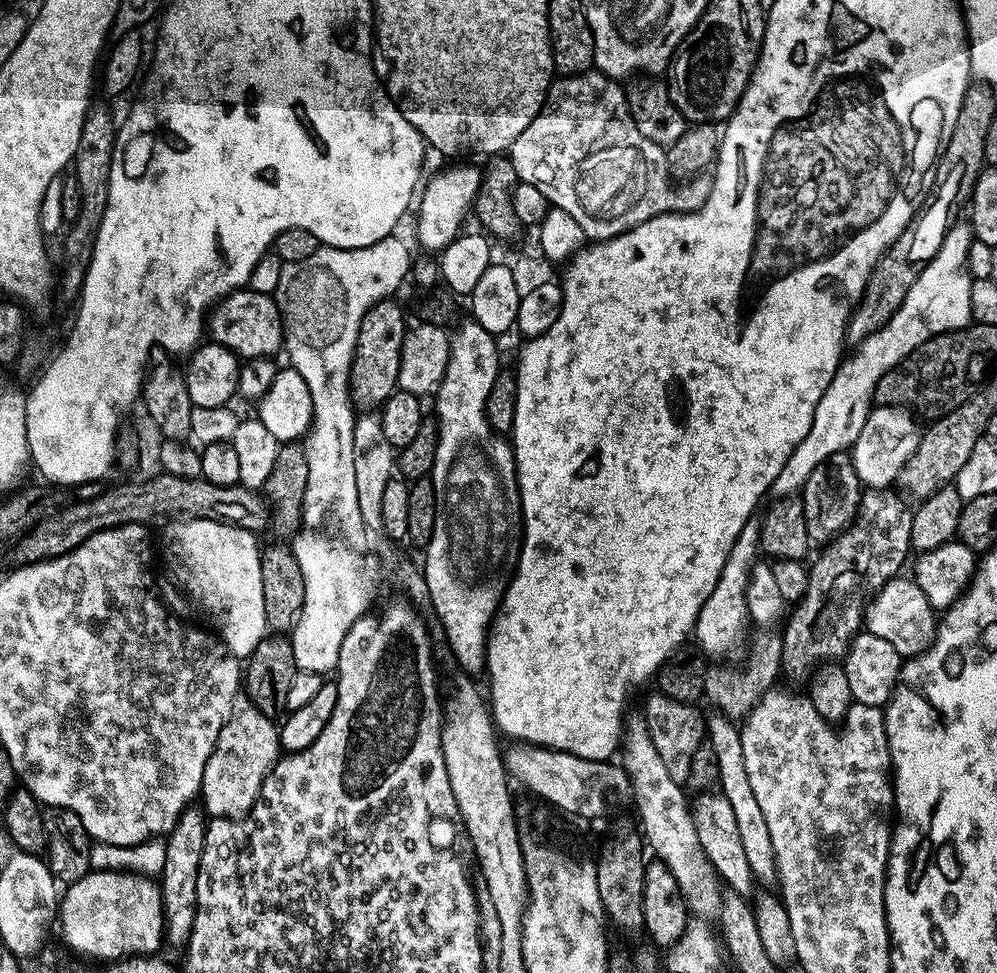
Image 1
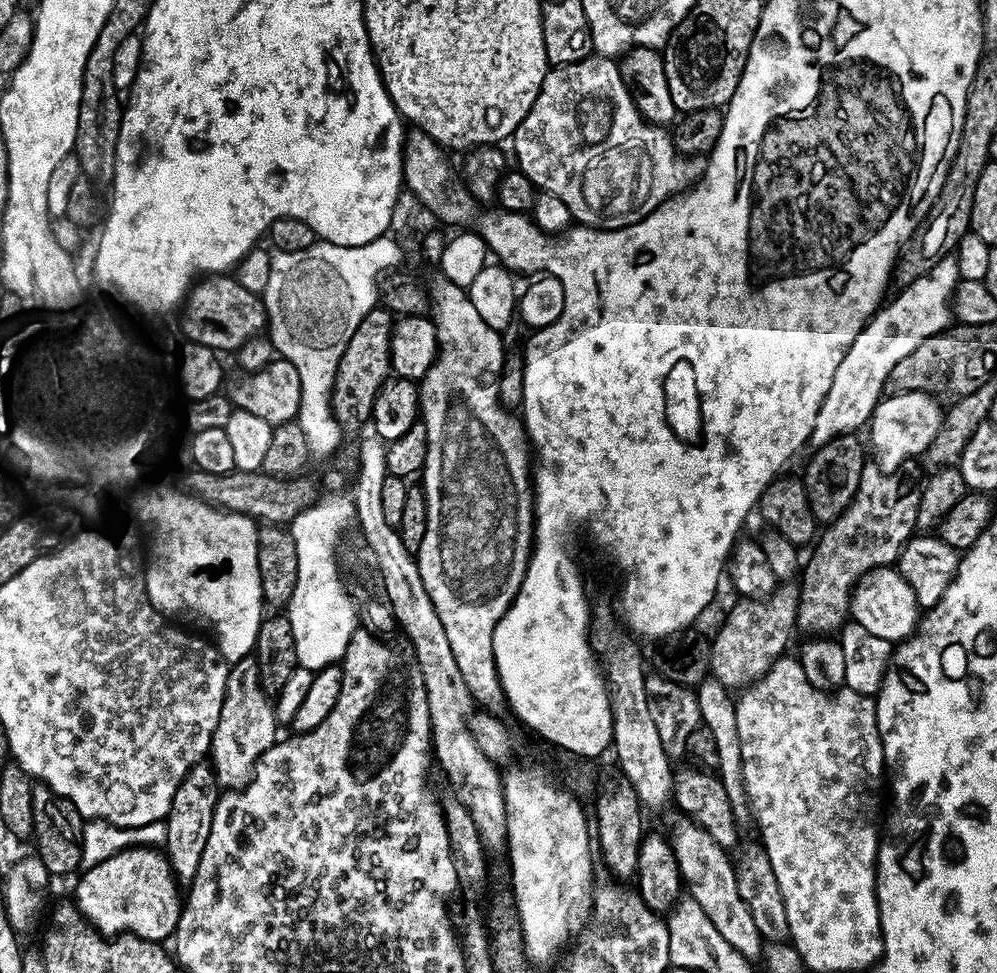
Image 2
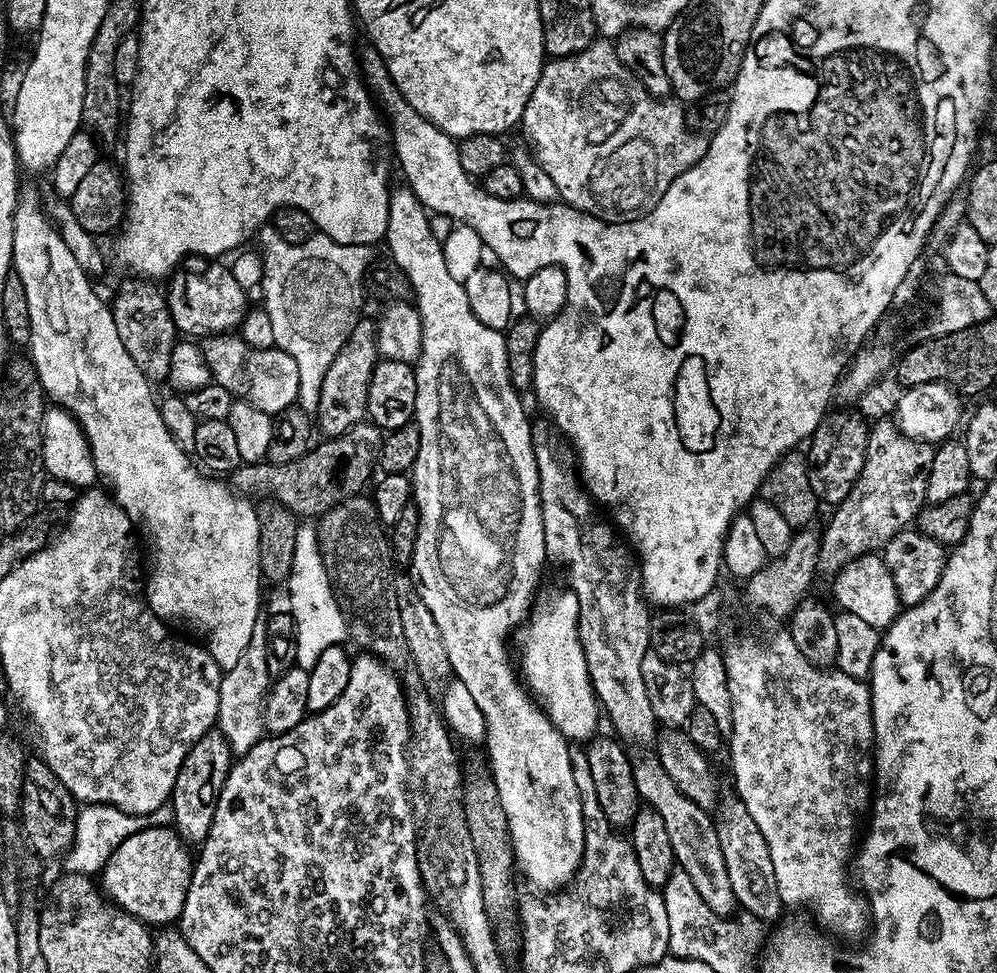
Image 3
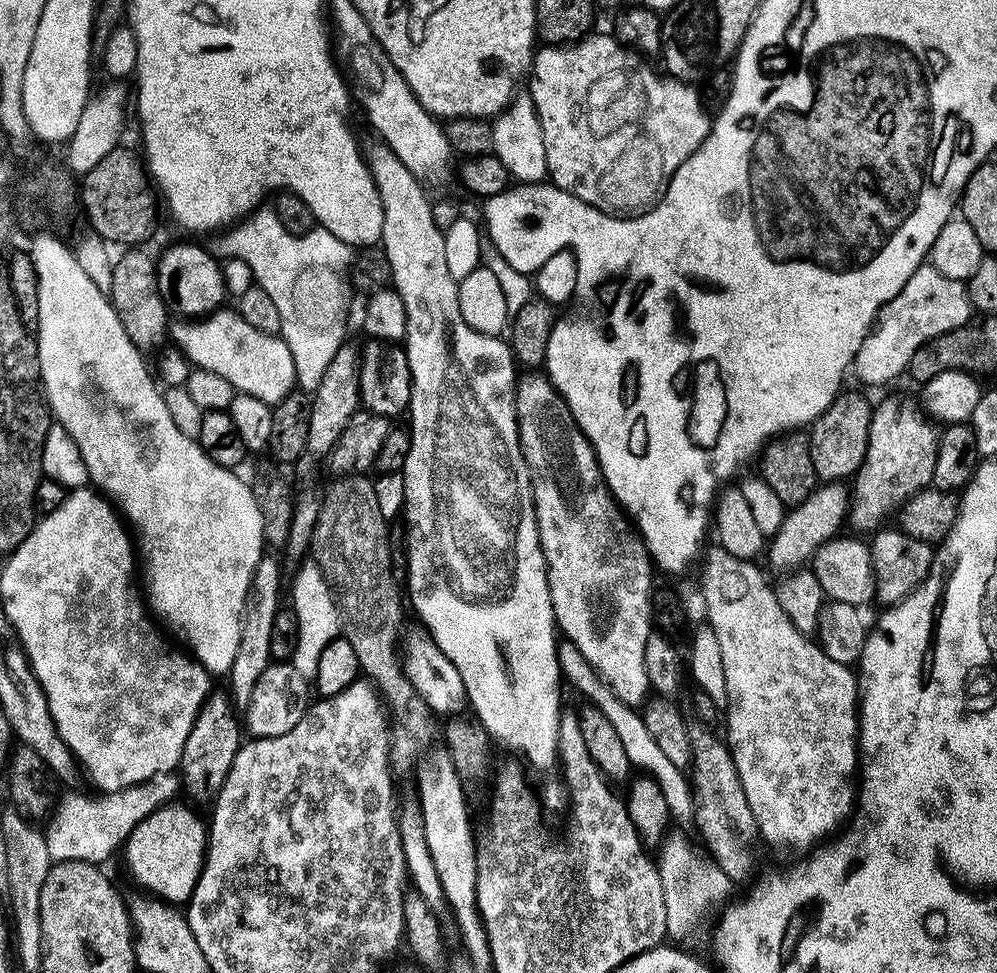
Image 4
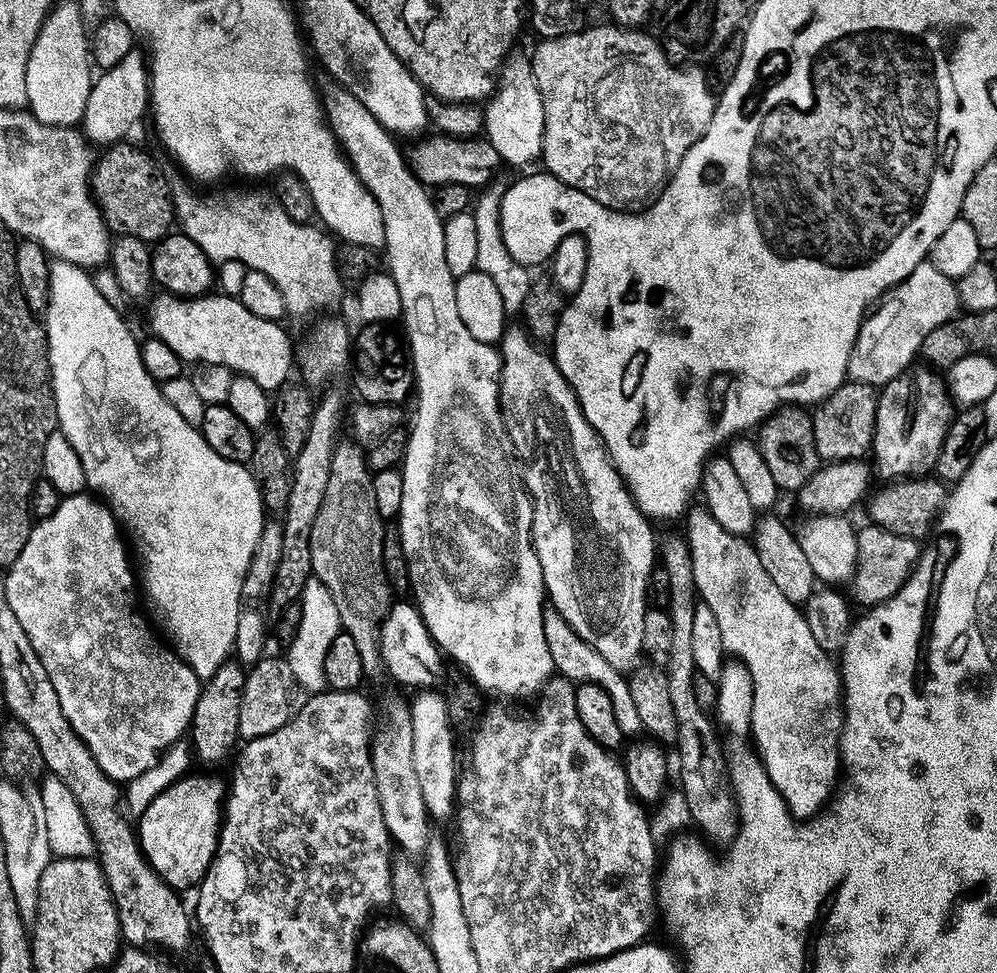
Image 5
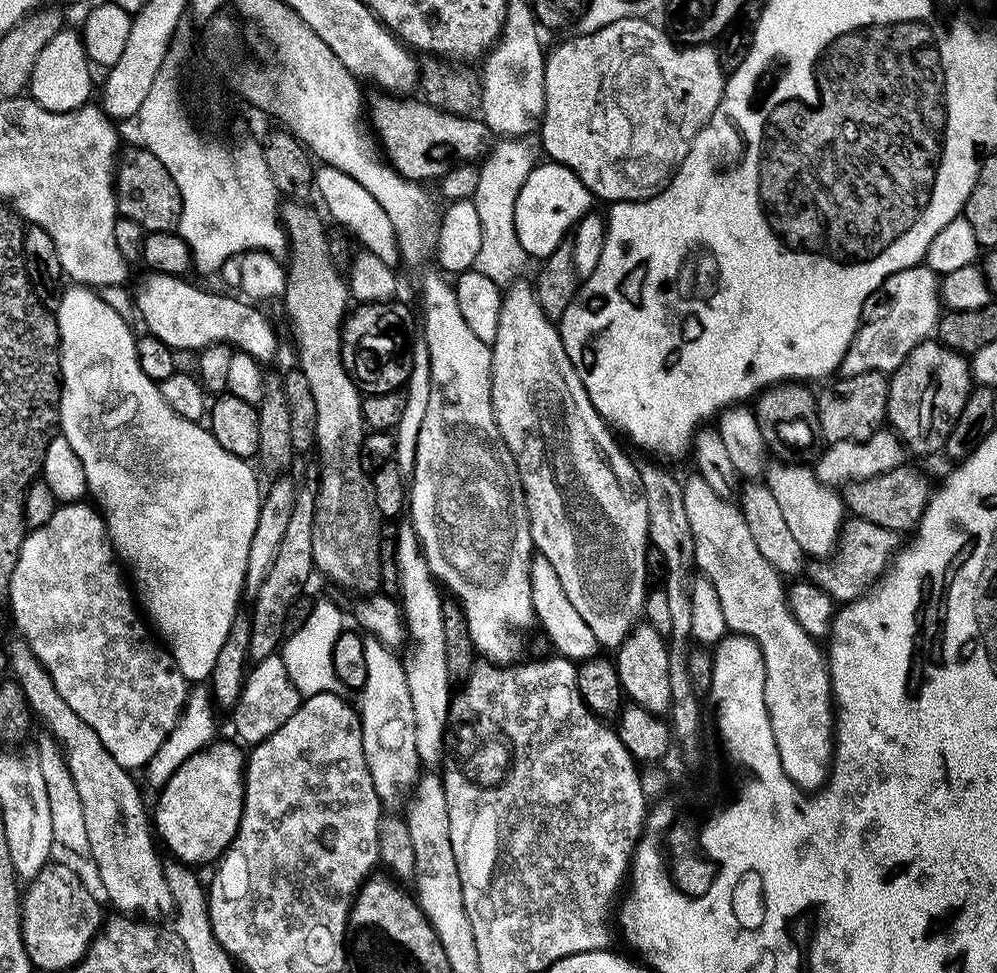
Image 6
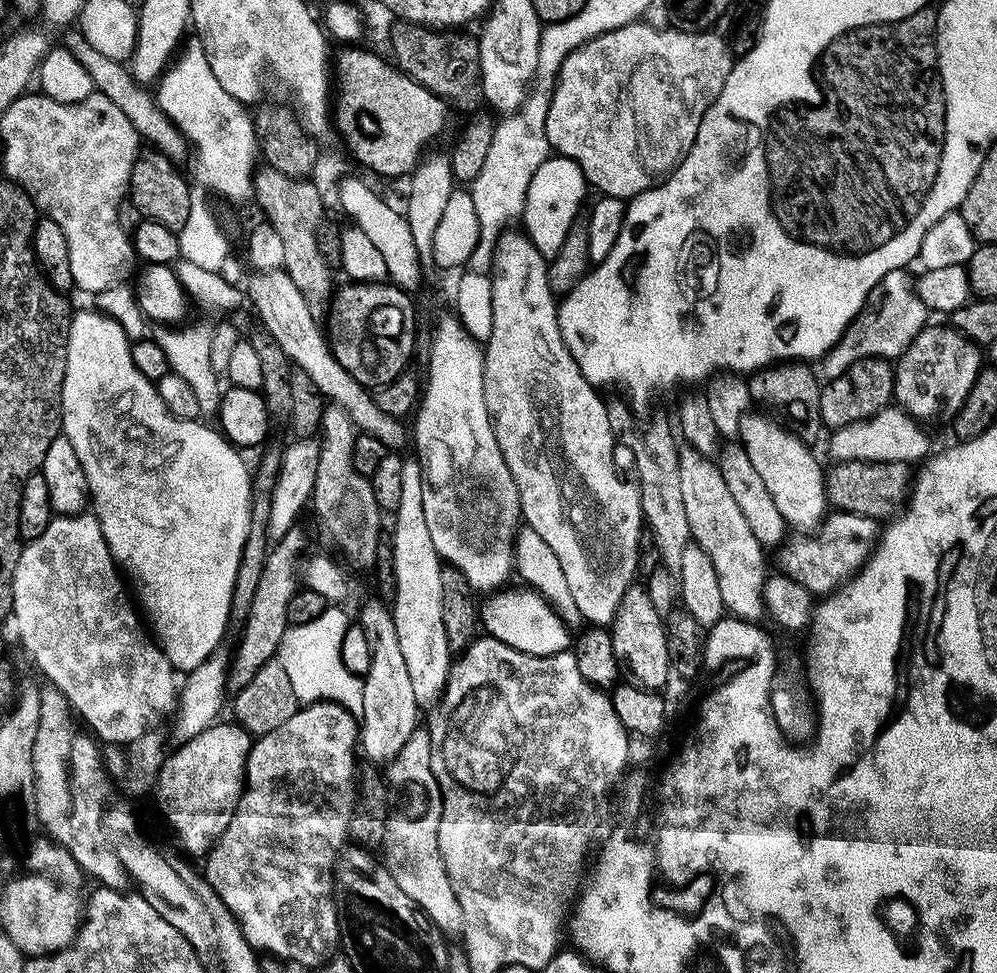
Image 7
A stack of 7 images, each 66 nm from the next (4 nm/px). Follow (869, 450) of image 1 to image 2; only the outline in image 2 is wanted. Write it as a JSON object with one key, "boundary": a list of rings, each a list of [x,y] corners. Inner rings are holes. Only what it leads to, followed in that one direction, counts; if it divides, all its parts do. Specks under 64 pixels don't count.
{"boundary":[[[898,392],[888,394],[881,399],[876,405],[876,409],[872,411],[870,421],[870,429],[872,428],[872,448],[870,444],[870,452],[876,455],[874,460],[875,467],[881,470],[900,470],[904,462],[911,456],[923,457],[928,451],[930,442],[934,442],[934,438],[938,434],[938,430],[944,421],[945,409],[940,408],[941,401],[935,396],[928,395],[927,392]]]}

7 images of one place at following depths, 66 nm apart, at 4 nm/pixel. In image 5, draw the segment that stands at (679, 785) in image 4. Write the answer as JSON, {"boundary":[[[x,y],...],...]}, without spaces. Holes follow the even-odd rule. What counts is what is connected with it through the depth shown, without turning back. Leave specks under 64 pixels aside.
{"boundary":[[[554,610],[545,611],[544,633],[546,634],[546,646],[550,646],[553,669],[563,679],[576,684],[602,686],[602,690],[606,690],[606,694],[610,694],[610,703],[614,705],[614,718],[618,718],[618,726],[624,731],[625,737],[635,737],[641,731],[640,719],[638,718],[638,710],[634,707],[634,694],[629,681],[625,679],[622,672],[606,662],[602,658],[602,654],[598,654],[598,650],[594,650],[594,646],[590,646],[582,639]]]}

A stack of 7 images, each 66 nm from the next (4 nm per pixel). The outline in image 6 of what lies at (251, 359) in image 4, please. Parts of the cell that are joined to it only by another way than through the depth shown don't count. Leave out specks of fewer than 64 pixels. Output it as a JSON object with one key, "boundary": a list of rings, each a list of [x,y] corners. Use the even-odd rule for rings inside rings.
{"boundary":[[[147,271],[132,288],[133,307],[141,316],[151,336],[161,338],[173,350],[203,351],[214,344],[227,344],[237,351],[250,354],[261,364],[267,364],[278,350],[276,332],[267,316],[257,305],[198,288],[185,277]]]}

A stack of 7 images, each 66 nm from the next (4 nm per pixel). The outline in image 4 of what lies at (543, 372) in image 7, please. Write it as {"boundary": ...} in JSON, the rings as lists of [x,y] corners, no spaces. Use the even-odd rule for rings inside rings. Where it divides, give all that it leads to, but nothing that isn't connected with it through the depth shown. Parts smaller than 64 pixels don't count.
{"boundary":[[[536,370],[524,375],[516,382],[516,421],[520,427],[522,452],[532,475],[536,525],[544,561],[548,567],[548,589],[559,631],[563,639],[574,645],[590,662],[592,668],[622,702],[633,706],[643,705],[650,696],[643,654],[647,638],[654,631],[652,557],[640,539],[633,521],[616,503],[612,492],[604,483],[596,451],[592,449],[591,442],[582,434],[582,430],[572,421],[568,404],[556,393],[556,387],[547,375]]]}

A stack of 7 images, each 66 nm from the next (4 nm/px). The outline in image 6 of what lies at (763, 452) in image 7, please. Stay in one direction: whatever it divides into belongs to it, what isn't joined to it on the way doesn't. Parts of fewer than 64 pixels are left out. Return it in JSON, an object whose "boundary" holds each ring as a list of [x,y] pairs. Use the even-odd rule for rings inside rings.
{"boundary":[[[780,462],[777,468],[769,467],[766,483],[786,517],[786,527],[794,534],[798,546],[802,546],[805,557],[827,558],[832,555],[840,539],[840,530],[846,519],[844,501],[835,491],[822,482],[818,482],[815,471],[803,463],[789,466]]]}

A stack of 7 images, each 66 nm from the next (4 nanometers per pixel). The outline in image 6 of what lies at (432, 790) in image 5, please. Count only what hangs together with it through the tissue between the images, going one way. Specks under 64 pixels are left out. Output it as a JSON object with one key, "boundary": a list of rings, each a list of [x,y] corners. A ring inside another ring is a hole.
{"boundary":[[[404,522],[398,526],[396,560],[400,584],[398,598],[407,635],[413,640],[411,657],[406,658],[403,665],[414,713],[416,750],[425,767],[434,766],[437,763],[439,765],[444,758],[452,699],[452,683],[446,668],[446,641],[441,610],[444,600],[442,595],[440,596],[441,589],[429,570],[429,564],[411,523]]]}

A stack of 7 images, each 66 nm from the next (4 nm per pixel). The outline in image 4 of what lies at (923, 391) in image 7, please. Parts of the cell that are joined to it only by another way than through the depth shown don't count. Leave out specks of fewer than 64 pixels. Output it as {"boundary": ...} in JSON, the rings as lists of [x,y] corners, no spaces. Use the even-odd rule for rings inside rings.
{"boundary":[[[888,396],[873,407],[864,465],[850,484],[846,520],[852,523],[853,533],[872,534],[883,529],[887,516],[895,517],[914,493],[923,492],[931,485],[940,432],[927,415],[919,415],[903,416],[900,413],[900,400],[896,396]]]}

